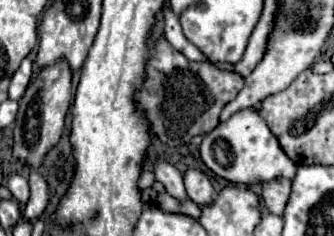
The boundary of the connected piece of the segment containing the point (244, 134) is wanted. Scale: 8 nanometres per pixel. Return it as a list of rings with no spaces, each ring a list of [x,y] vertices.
[[[256,109],[238,111],[226,123],[210,131],[200,145],[200,157],[210,171],[230,183],[260,185],[278,177],[292,179],[296,175],[296,163],[280,149],[278,139],[272,135]]]

